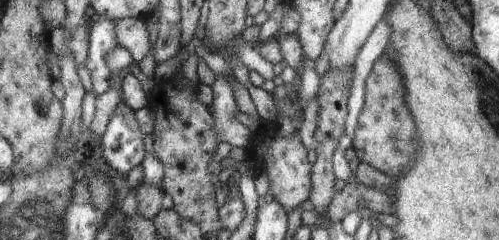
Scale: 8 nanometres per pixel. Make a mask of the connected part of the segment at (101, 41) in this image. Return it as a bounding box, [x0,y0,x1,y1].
[84,16,117,96]

